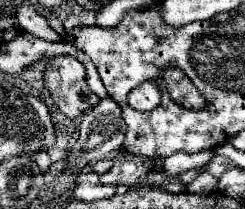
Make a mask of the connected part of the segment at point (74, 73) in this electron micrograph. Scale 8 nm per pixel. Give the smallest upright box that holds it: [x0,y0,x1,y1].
[46,57,100,119]

